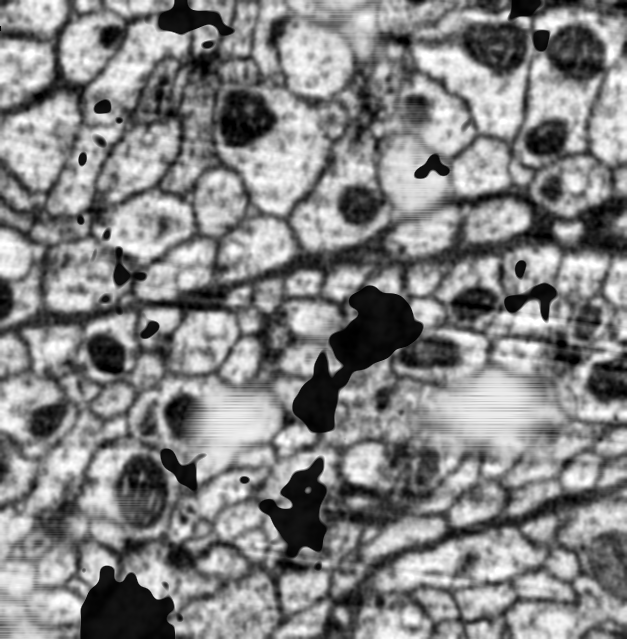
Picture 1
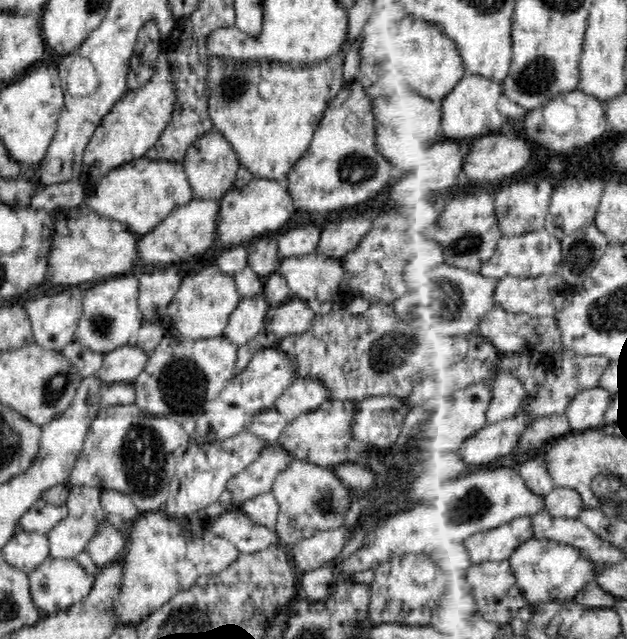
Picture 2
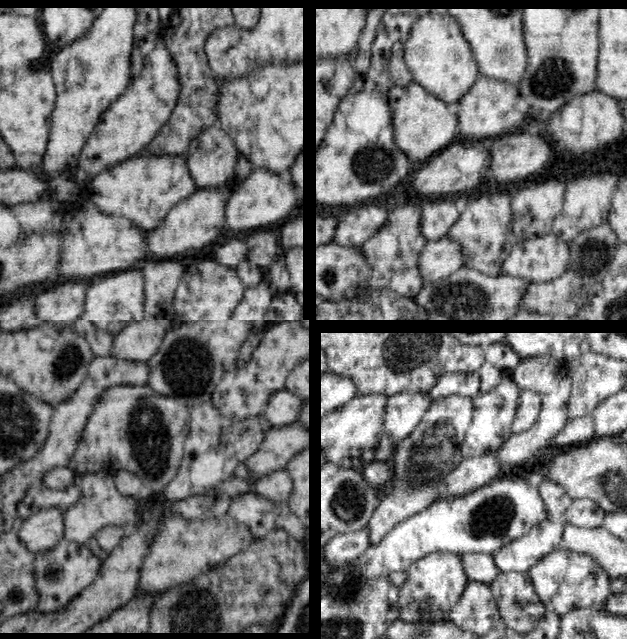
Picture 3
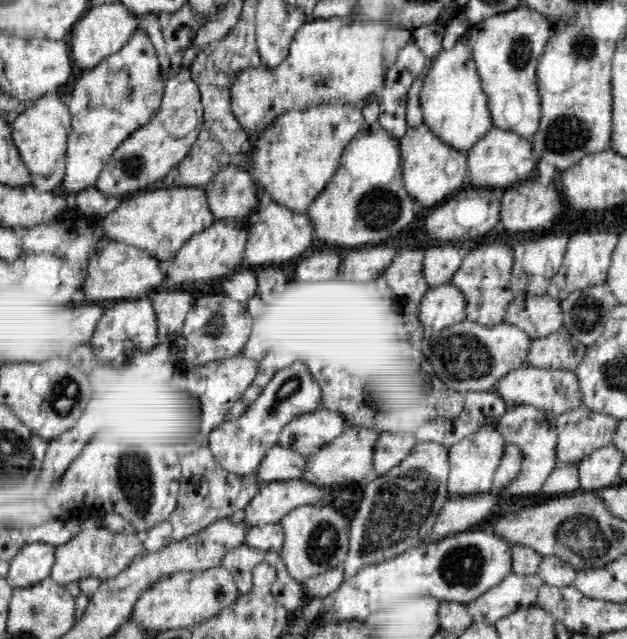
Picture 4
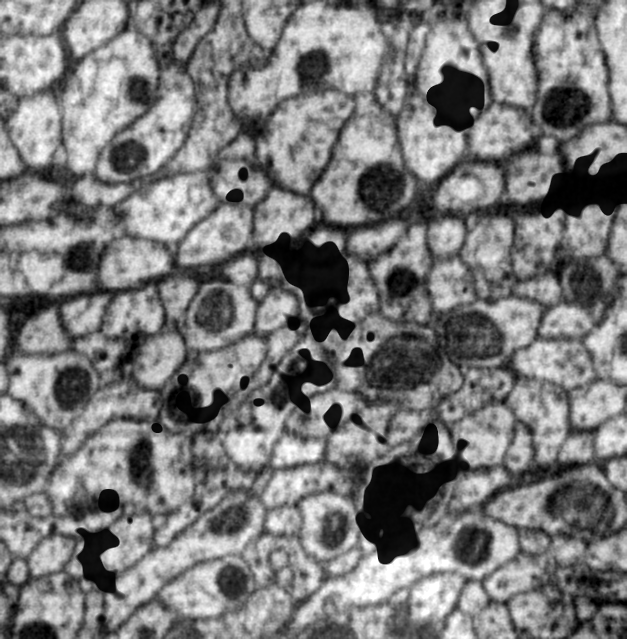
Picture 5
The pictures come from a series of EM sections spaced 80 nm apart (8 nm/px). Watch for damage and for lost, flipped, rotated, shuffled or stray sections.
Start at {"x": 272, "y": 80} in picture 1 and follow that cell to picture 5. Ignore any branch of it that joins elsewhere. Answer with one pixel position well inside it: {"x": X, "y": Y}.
{"x": 266, "y": 9}

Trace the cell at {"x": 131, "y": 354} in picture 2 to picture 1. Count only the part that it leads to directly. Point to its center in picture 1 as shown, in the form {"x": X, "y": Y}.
{"x": 116, "y": 399}

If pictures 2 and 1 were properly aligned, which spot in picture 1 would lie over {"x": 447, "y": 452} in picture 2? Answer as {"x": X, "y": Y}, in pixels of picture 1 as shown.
{"x": 449, "y": 508}

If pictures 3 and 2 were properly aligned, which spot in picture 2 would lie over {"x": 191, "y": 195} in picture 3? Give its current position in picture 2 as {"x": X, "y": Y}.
{"x": 193, "y": 198}

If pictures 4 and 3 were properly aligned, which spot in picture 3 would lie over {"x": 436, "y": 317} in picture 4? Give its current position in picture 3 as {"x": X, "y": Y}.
{"x": 442, "y": 267}

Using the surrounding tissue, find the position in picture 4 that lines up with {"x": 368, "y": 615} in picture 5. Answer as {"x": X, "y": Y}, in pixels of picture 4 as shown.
{"x": 353, "y": 633}

